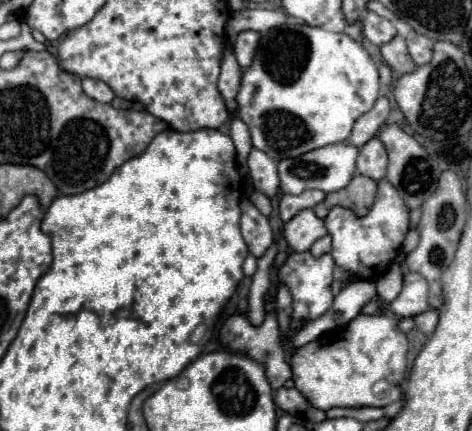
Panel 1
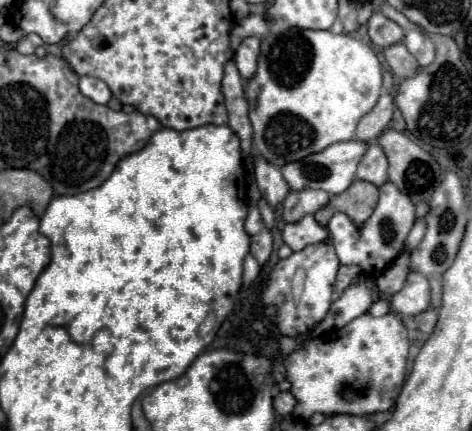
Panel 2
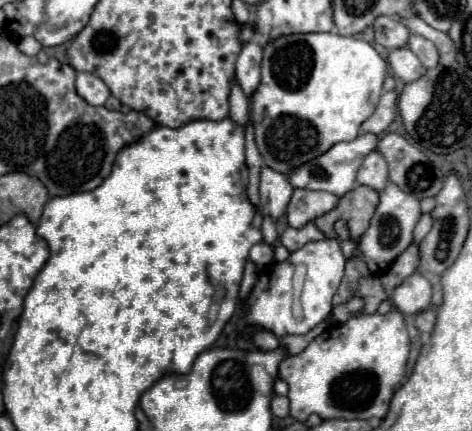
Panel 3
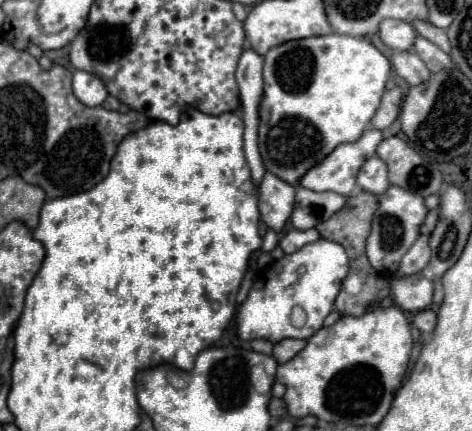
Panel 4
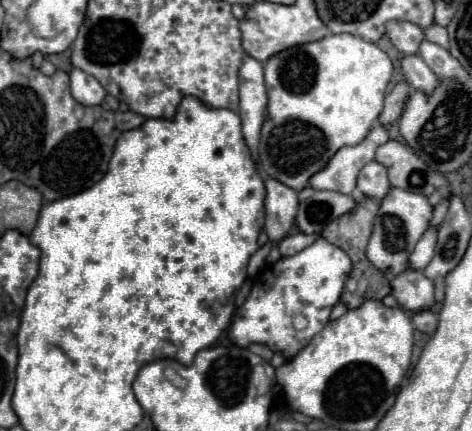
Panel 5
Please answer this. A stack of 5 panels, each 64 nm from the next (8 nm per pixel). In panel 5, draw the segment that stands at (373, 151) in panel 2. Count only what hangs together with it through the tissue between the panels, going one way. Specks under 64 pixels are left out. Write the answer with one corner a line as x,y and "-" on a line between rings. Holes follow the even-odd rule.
378,162
366,164
358,174
358,190
368,198
382,200
390,190
386,168

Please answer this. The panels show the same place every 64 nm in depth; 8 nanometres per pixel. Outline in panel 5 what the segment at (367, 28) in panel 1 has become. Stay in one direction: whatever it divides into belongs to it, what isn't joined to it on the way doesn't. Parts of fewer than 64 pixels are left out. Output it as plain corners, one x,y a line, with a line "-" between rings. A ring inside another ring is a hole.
388,22
386,34
402,54
418,54
424,30
412,22

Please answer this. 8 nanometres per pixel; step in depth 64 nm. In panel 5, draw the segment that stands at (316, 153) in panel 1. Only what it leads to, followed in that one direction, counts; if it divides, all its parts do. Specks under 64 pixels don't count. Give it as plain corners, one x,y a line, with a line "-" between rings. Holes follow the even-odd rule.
376,124
364,142
340,148
336,156
328,162
328,166
310,178
310,186
320,190
336,190
342,194
352,194
356,188
356,176
360,168
372,162
376,148
380,144
386,144
388,140
390,140
388,130
382,124

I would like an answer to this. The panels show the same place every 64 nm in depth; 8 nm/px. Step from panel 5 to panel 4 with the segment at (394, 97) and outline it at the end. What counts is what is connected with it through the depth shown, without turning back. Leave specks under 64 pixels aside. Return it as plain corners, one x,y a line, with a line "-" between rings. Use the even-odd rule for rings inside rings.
394,86
392,90
388,90
382,96
382,104
380,104
376,116
372,118
370,126
378,128
378,130
386,130
398,118
398,112
400,112
400,106
402,106
402,98
404,98
404,92
402,92
400,86

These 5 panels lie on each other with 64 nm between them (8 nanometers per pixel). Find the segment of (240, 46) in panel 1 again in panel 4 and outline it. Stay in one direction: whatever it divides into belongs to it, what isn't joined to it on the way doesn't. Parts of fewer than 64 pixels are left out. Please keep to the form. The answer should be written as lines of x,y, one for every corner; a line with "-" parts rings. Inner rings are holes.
246,48
240,56
238,70
236,70
236,80
240,88
240,110
244,120
244,152
246,152
248,166
252,170
252,180
256,184
260,184
262,176
266,174
258,152
258,122
260,122
258,108
264,94
262,62
264,62
262,56

